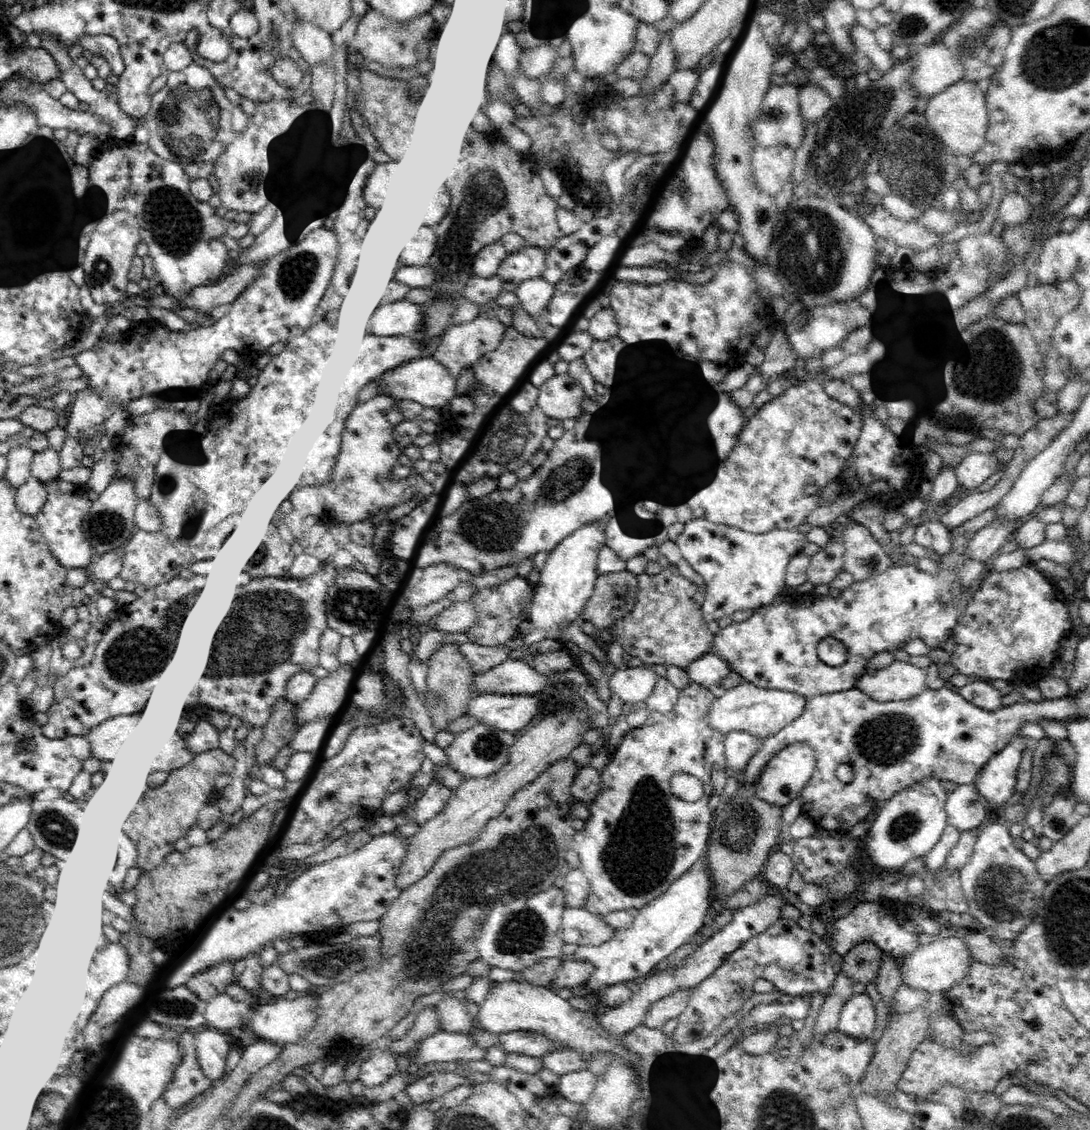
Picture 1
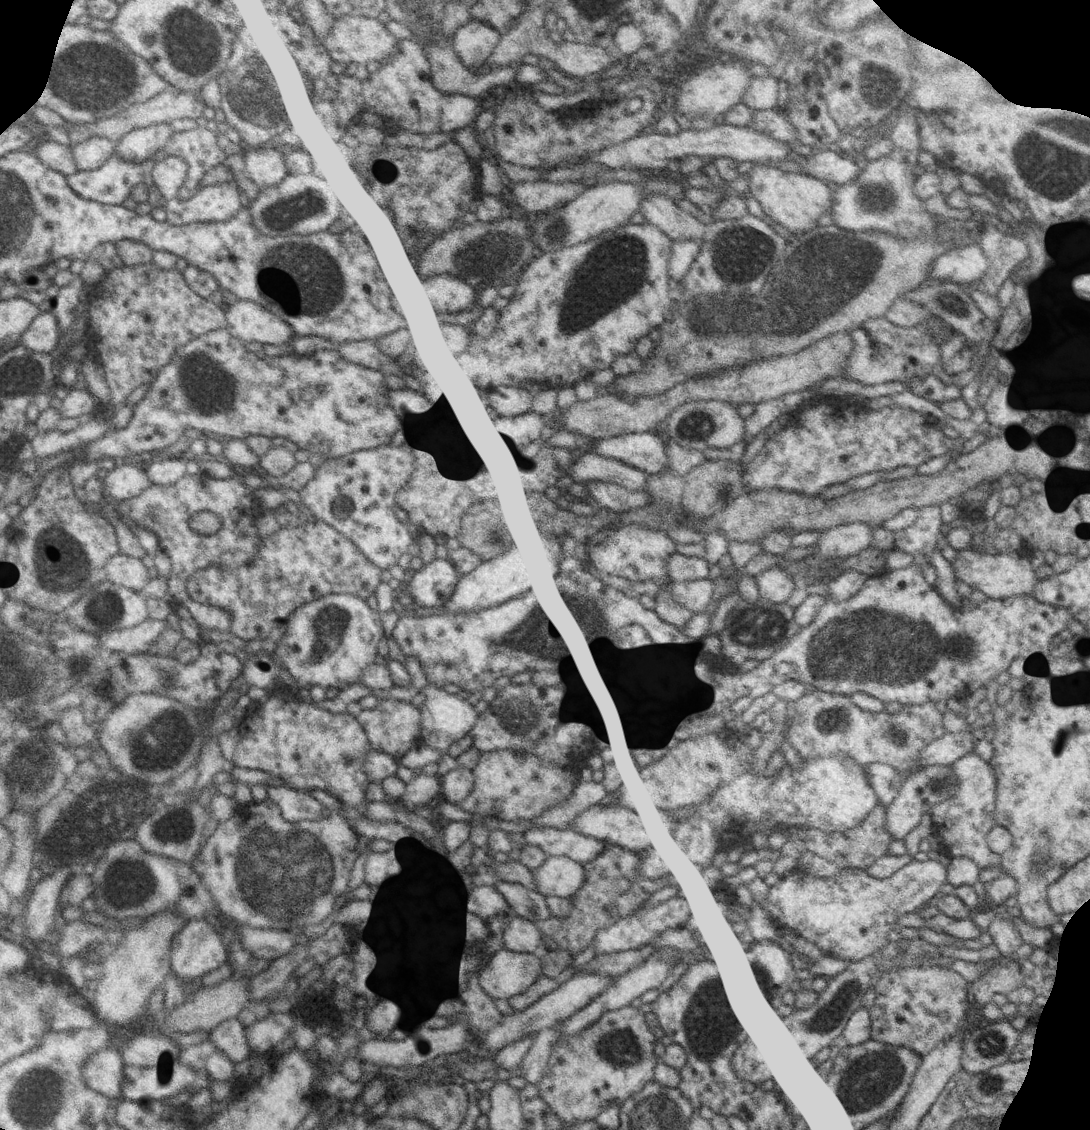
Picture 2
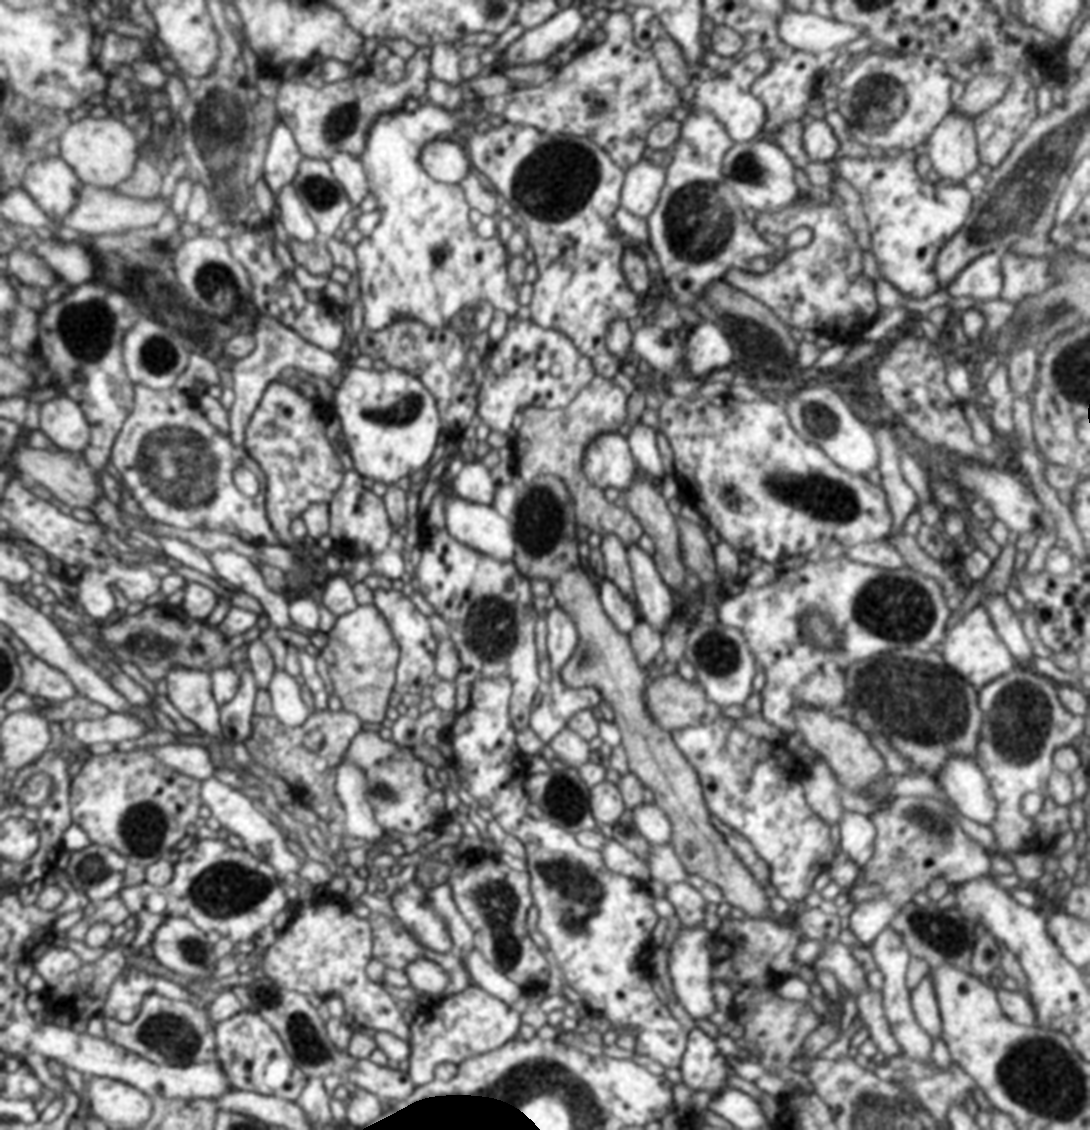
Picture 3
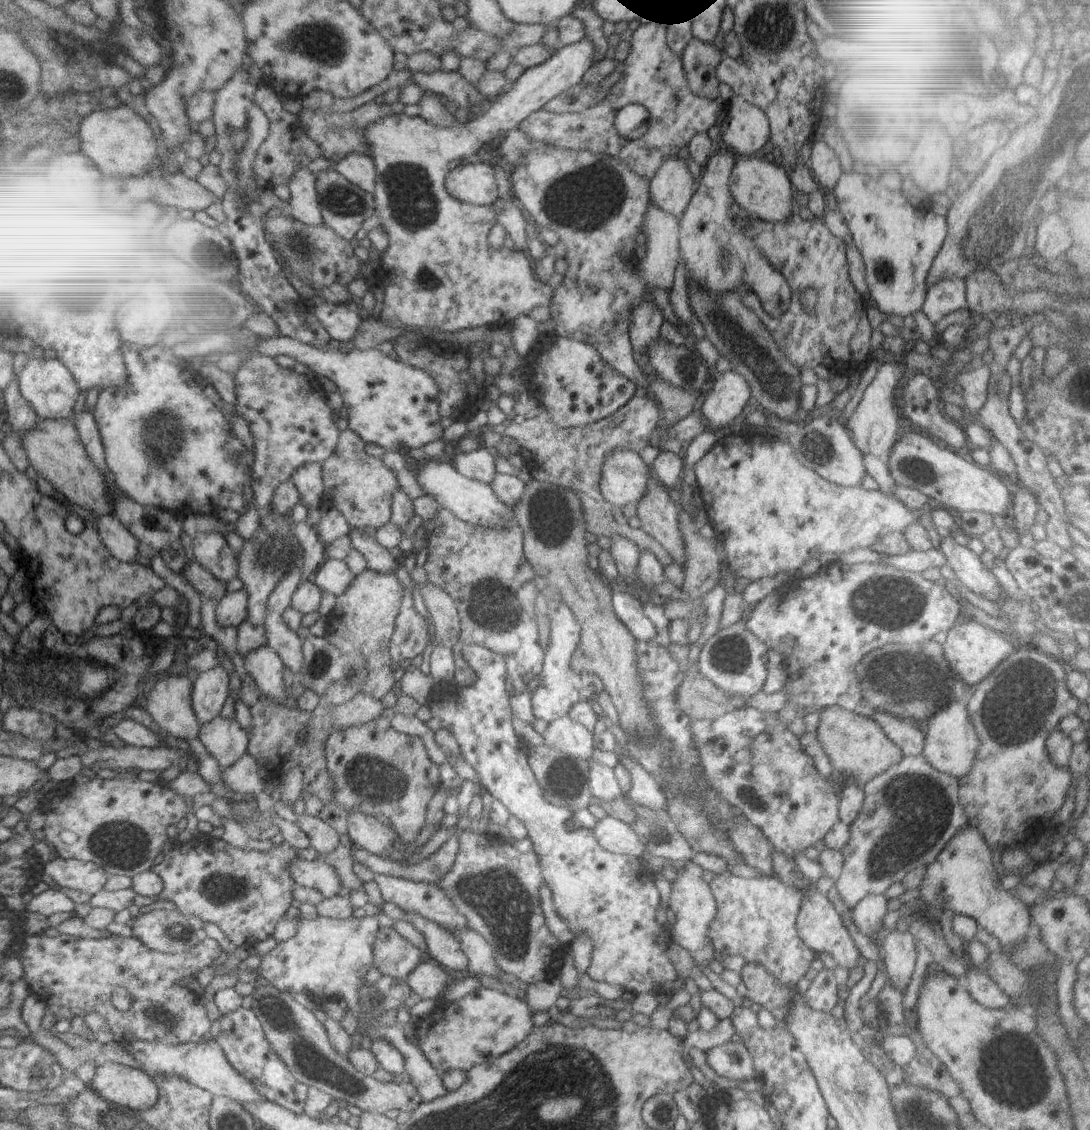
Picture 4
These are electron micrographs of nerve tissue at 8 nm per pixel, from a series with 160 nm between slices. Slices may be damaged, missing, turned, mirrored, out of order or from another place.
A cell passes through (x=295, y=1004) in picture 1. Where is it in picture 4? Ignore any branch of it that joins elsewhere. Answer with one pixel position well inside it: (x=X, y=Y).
(x=951, y=744)

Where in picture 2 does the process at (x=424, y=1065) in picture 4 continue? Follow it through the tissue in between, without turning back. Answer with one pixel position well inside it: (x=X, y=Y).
(x=849, y=915)

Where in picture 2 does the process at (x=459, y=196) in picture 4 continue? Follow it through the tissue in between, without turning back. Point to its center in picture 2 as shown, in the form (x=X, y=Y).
(x=124, y=482)

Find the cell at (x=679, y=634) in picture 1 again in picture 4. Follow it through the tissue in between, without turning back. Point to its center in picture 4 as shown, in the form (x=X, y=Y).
(x=572, y=459)

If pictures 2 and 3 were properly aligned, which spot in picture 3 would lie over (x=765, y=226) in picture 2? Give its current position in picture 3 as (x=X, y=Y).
(x=945, y=622)

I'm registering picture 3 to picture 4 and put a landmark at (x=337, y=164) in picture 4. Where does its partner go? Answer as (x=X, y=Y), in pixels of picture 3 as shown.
(x=317, y=154)

